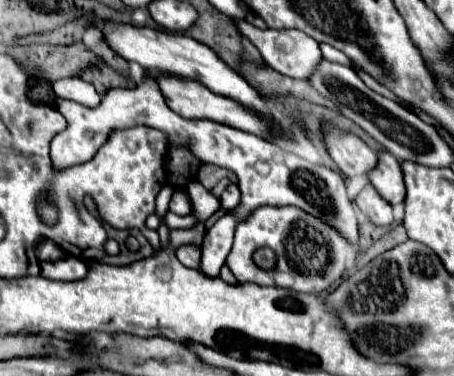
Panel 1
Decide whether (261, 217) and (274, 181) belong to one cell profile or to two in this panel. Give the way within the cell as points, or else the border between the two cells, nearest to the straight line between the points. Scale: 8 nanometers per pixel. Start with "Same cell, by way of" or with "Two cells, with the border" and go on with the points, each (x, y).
Two cells, with the border (236, 229), (237, 223), (240, 223), (241, 219), (245, 219), (245, 215), (253, 212), (257, 207), (295, 206)

